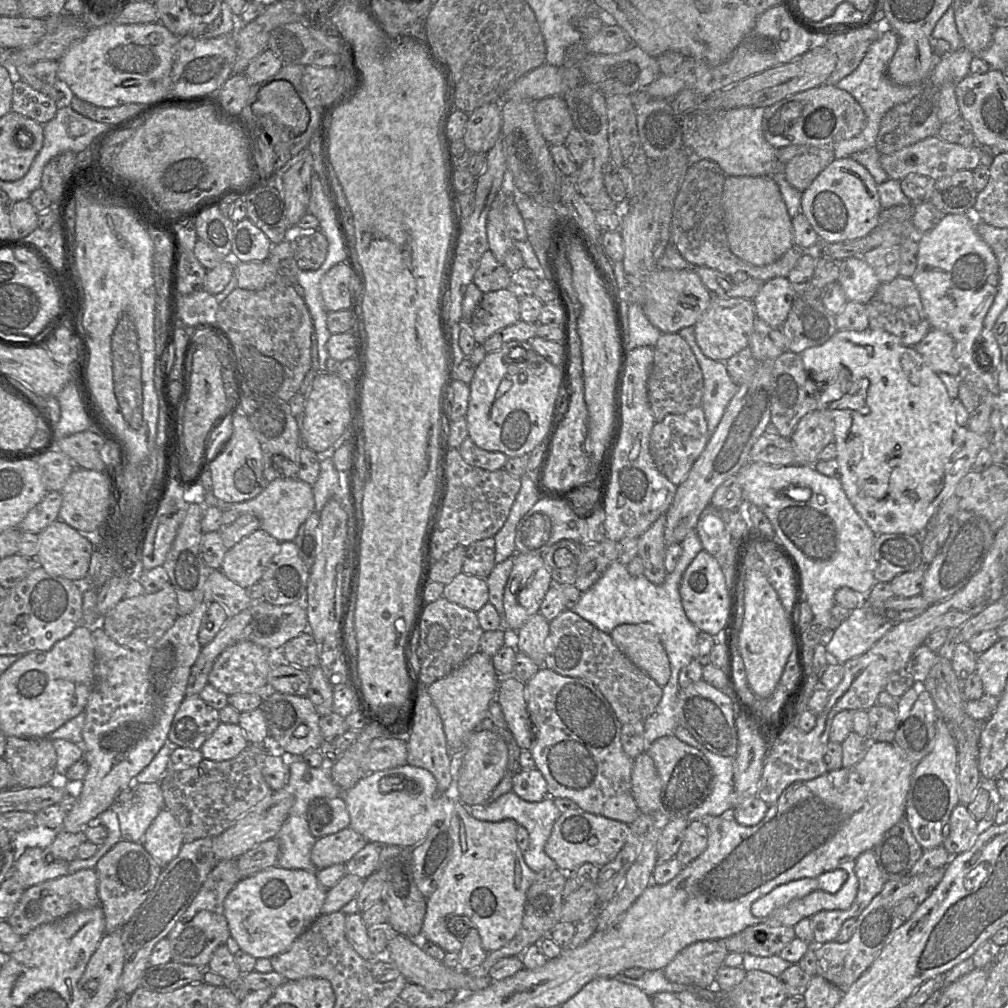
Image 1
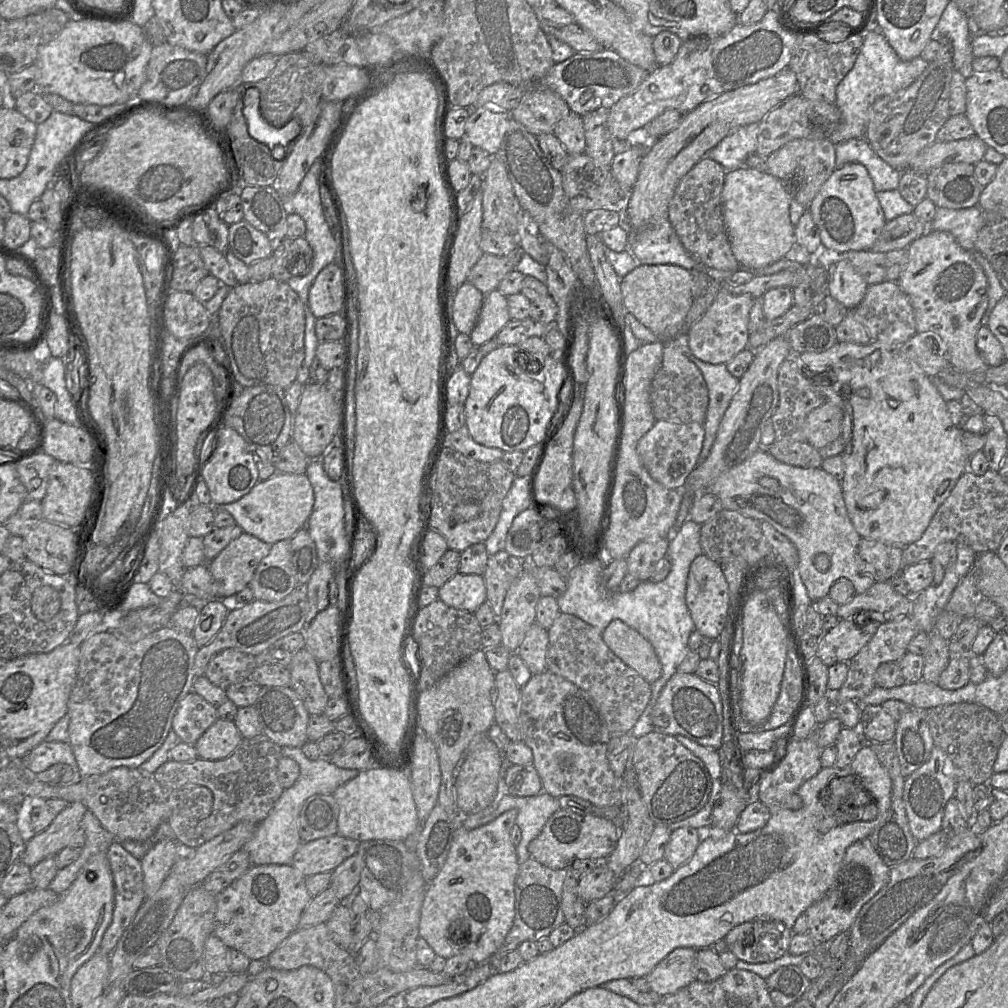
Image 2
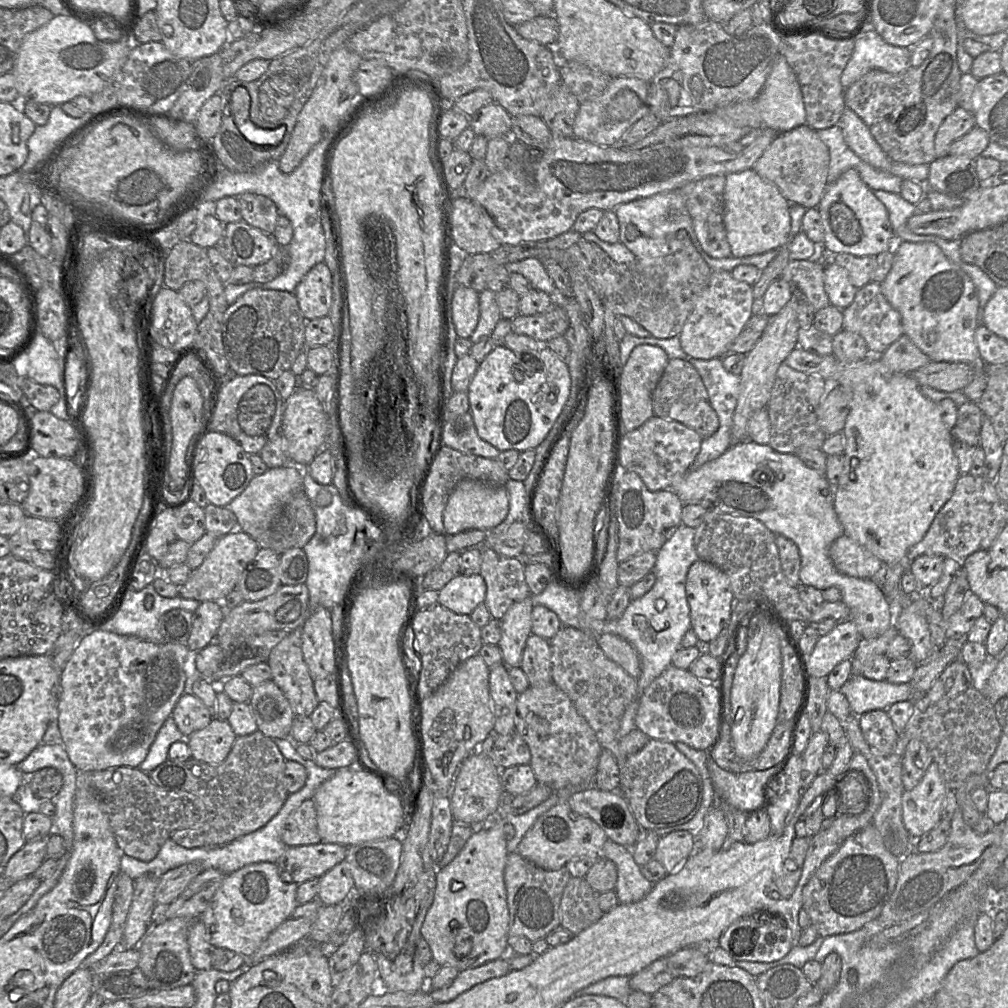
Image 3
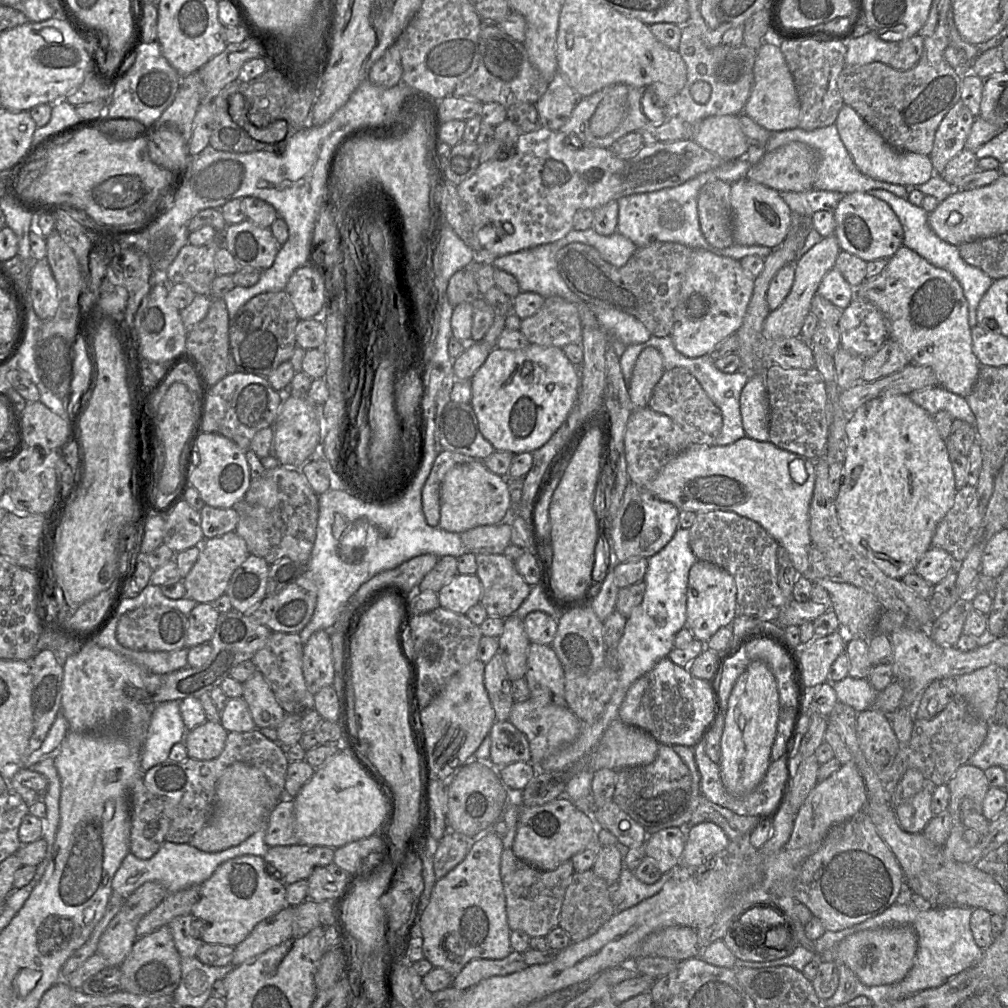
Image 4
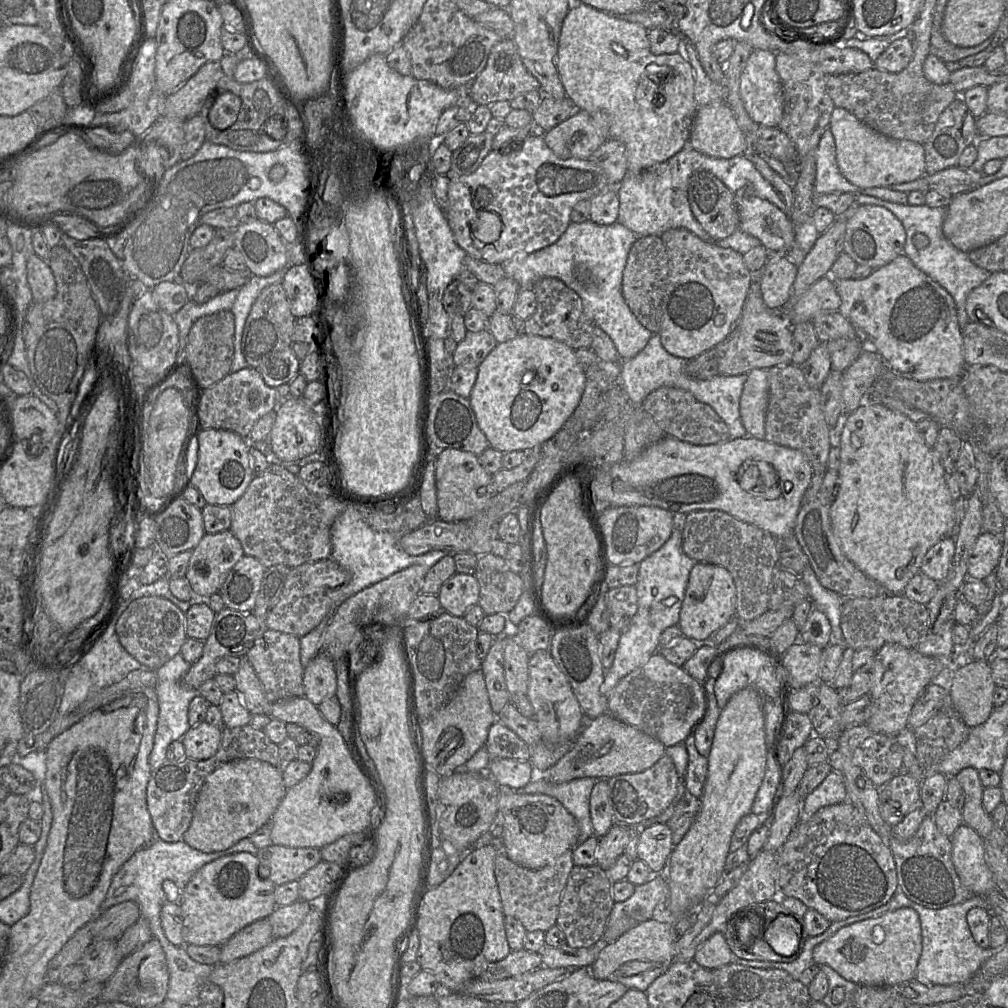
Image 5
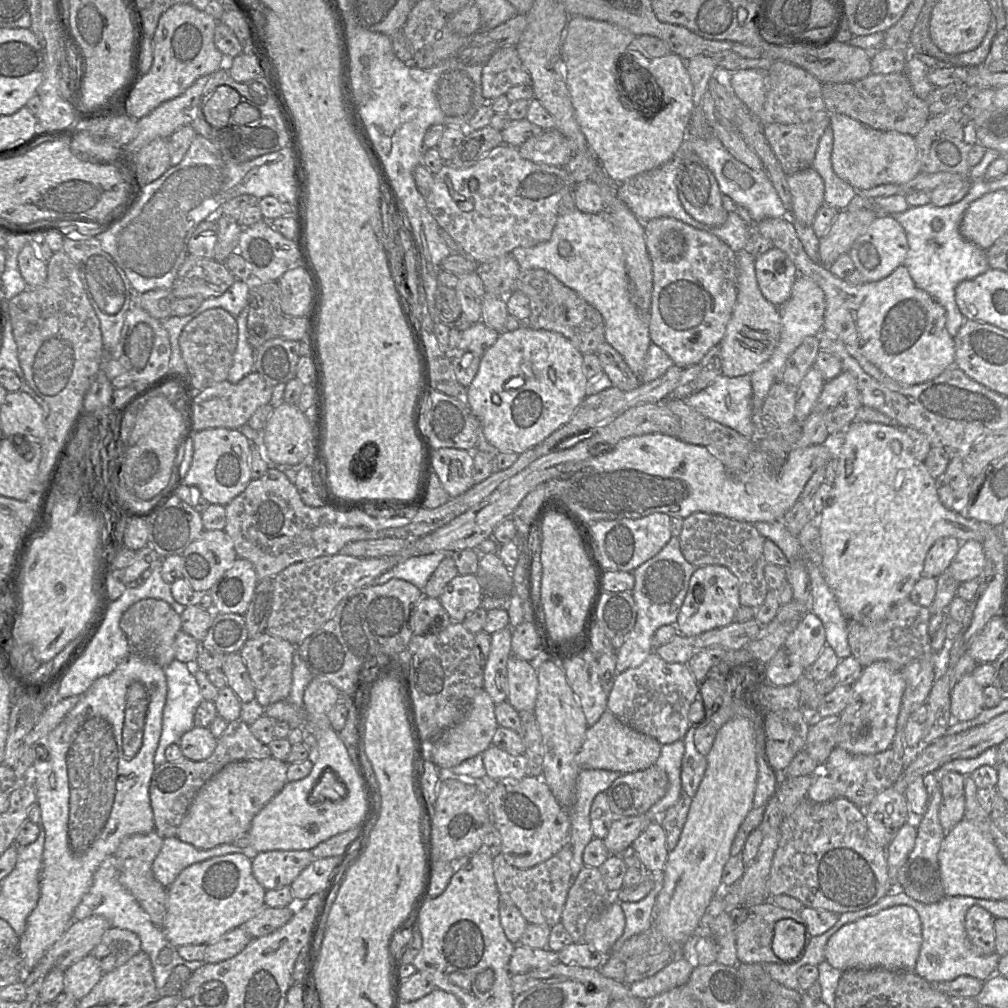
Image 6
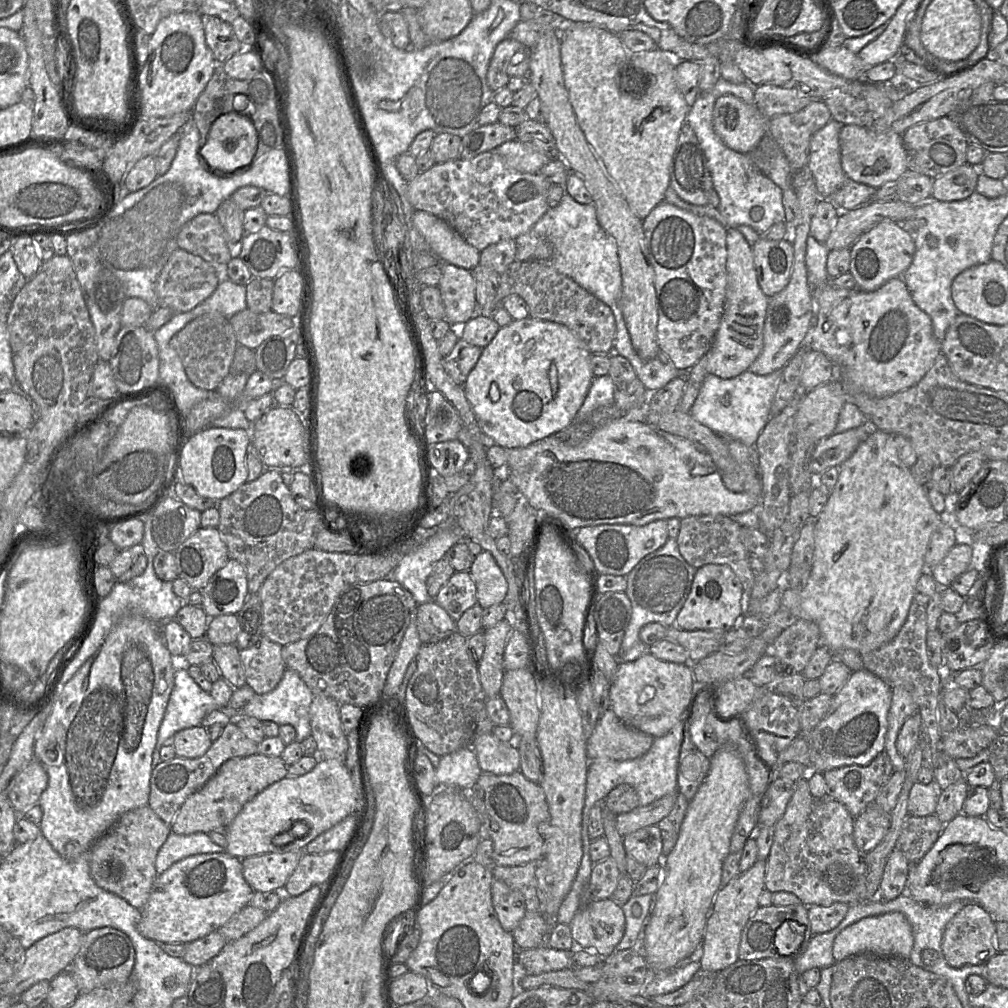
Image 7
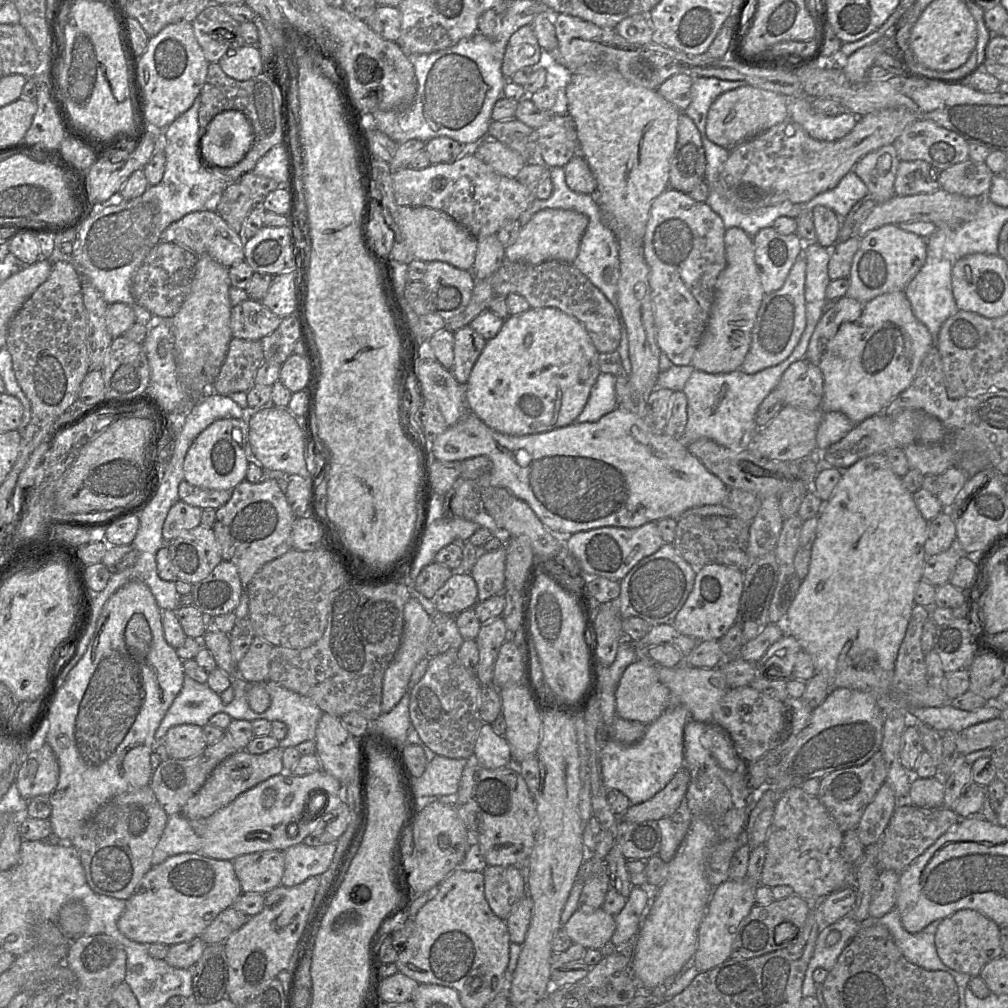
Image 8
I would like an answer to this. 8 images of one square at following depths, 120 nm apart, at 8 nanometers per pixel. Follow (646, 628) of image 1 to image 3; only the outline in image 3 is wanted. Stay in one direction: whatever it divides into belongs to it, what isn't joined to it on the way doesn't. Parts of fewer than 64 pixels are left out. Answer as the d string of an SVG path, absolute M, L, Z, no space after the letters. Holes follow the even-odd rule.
M605 633L597 638L605 655L620 665L629 675L638 679L641 675L641 662L636 649L624 638Z

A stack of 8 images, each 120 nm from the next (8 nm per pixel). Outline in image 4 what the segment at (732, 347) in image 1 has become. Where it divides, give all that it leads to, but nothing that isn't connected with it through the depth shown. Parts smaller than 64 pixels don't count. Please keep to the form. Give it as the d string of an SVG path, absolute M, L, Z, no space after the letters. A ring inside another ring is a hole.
M700 248L693 249L674 310L674 324L670 333L676 350L687 357L700 357L707 355L717 344L735 334L742 325L747 306L752 297L754 279L745 272L739 260L717 255Z

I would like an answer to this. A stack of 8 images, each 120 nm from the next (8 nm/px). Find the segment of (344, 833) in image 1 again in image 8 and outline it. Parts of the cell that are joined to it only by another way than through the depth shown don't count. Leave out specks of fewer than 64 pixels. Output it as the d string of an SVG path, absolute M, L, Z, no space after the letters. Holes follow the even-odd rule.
M281 851L245 854L232 863L243 893L266 894L281 885L284 873L284 854Z

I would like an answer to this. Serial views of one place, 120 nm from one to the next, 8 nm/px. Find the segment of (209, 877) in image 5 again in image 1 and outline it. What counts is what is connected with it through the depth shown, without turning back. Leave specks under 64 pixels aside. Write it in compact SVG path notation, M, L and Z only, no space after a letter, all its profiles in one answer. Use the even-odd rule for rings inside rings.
M273 866L243 878L224 900L232 944L256 959L287 951L293 942L321 915L327 894L316 873Z

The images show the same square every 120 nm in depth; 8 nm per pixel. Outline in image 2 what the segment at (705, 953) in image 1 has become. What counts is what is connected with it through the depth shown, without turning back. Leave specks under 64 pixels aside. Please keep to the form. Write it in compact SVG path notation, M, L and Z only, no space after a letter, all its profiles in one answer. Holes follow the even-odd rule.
M689 947L674 949L646 976L651 990L660 996L665 996L697 980L696 958L696 949Z

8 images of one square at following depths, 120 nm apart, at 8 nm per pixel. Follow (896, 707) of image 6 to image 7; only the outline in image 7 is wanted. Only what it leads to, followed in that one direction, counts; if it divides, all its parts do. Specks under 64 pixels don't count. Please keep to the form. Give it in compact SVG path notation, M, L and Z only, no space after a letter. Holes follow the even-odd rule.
M866 669L851 673L847 682L833 696L832 704L826 715L807 736L811 748L809 772L824 773L843 766L865 766L885 751L891 698L892 688L873 673Z

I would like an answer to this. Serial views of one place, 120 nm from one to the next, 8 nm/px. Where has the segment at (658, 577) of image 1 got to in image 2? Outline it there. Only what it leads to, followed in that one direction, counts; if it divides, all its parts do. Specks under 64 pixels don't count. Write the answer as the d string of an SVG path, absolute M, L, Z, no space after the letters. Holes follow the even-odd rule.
M661 538L655 542L639 542L626 557L627 572L640 581L650 580L659 561L667 554L668 545L668 538Z

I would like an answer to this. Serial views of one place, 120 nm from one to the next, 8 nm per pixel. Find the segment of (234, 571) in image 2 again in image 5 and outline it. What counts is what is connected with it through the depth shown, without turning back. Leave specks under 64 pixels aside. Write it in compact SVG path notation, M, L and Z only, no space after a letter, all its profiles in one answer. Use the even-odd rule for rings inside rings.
M230 529L215 534L205 533L198 545L192 550L185 575L193 594L199 597L210 597L218 593L230 570L243 556L242 545Z

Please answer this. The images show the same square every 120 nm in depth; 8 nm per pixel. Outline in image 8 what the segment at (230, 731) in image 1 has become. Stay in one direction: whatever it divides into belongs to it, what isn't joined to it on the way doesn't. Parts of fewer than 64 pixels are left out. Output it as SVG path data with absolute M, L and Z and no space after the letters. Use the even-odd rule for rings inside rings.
M193 724L171 727L164 739L168 754L173 759L193 758L207 747L203 727Z

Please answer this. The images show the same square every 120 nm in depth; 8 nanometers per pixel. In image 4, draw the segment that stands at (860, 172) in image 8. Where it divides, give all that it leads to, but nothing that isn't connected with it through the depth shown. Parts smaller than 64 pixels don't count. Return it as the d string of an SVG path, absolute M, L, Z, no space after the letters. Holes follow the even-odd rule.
M843 105L835 125L855 165L863 174L877 180L905 186L924 184L934 175L929 156L893 148L851 106Z

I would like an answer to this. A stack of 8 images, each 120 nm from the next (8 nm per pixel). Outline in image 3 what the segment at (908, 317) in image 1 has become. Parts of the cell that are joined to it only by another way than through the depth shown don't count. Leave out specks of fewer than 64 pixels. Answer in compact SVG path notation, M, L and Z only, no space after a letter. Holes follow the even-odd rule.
M871 281L857 289L853 302L843 311L843 329L859 334L871 355L881 355L903 335L900 313L887 301L879 282Z

